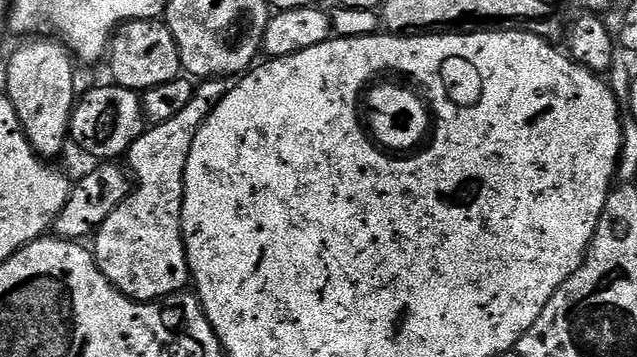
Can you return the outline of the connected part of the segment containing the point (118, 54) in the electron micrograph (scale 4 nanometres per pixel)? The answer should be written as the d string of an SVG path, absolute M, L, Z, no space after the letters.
M132 19L130 23L119 24L109 44L111 75L116 84L140 93L165 85L165 81L180 78L183 62L179 46L166 22L154 19Z

